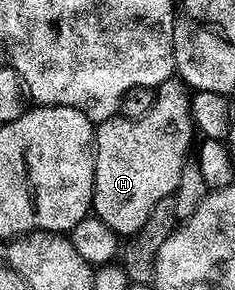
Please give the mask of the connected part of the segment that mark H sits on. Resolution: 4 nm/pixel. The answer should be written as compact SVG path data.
M175 77L157 87L152 110L144 113L144 117L115 117L97 124L92 211L119 237L129 237L144 229L152 209L160 201L171 198L180 185L180 173L188 162L186 153L196 136L190 115L191 96L186 84Z

